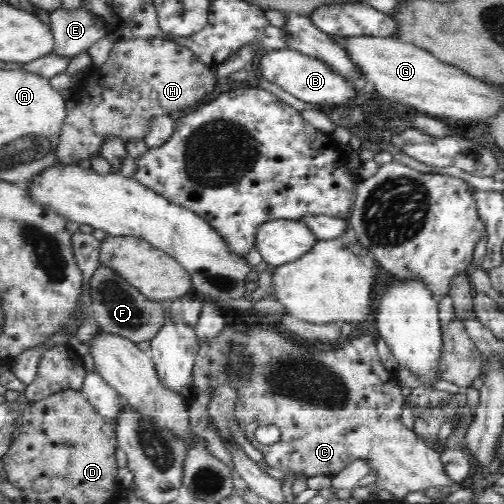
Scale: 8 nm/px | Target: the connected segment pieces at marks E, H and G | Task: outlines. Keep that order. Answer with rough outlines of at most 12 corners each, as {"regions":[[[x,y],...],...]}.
{"regions":[[[85,6],[48,10],[52,52],[71,60],[108,34]],[[119,36],[80,72],[55,152],[110,140],[200,106],[218,72],[162,36]],[[342,36],[363,82],[482,126],[500,93],[398,37]]]}

